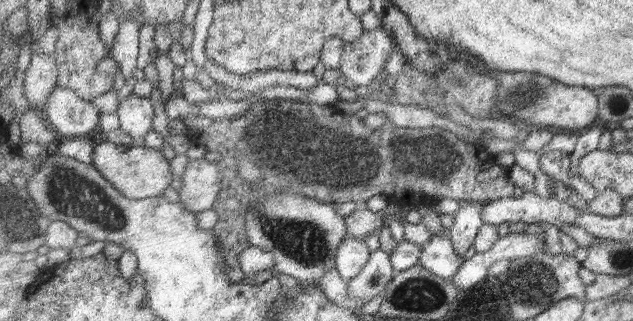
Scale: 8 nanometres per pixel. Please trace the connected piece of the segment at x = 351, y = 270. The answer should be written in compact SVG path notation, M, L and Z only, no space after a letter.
M348 234L338 249L336 267L339 273L349 282L355 279L369 263L372 252L363 238Z

